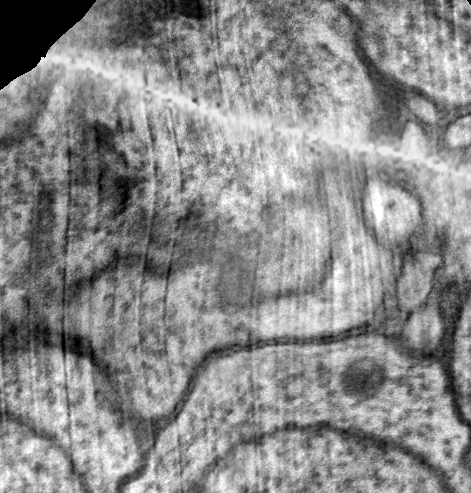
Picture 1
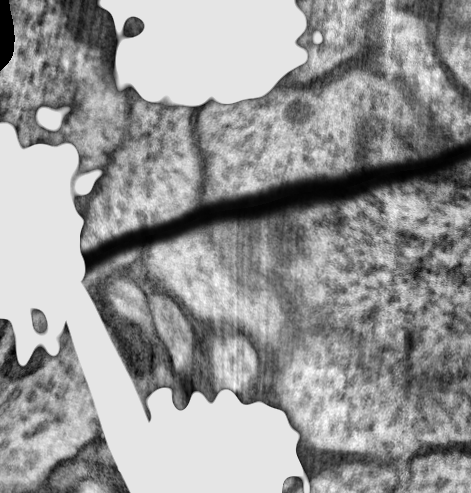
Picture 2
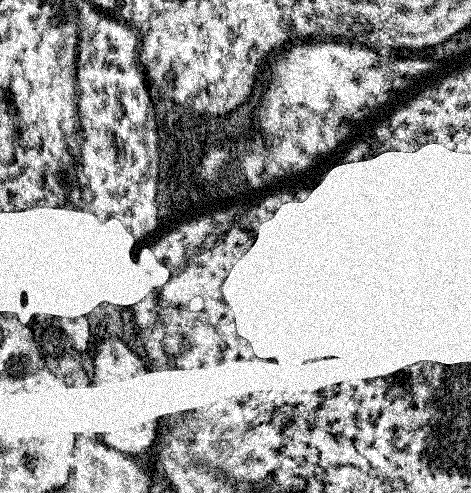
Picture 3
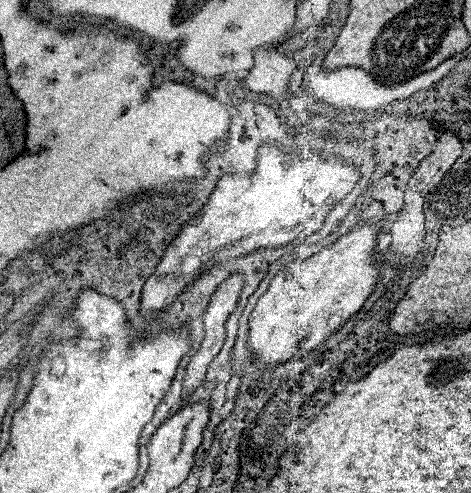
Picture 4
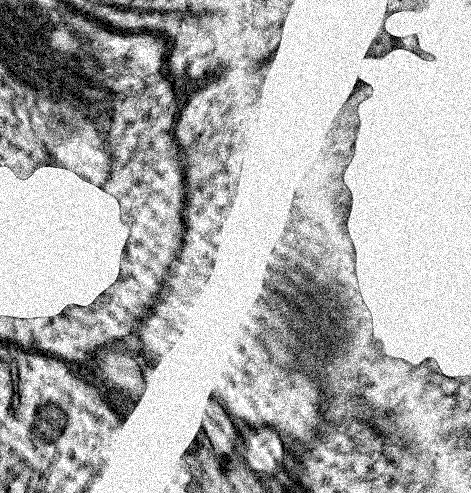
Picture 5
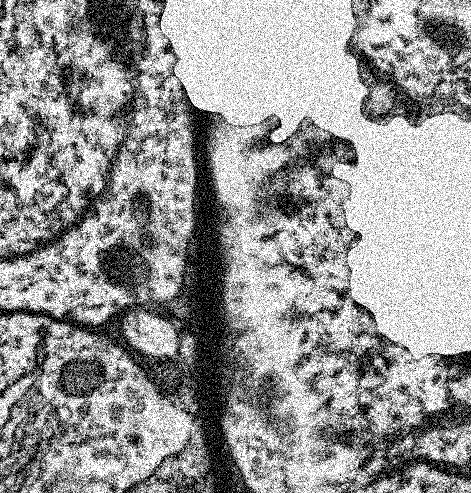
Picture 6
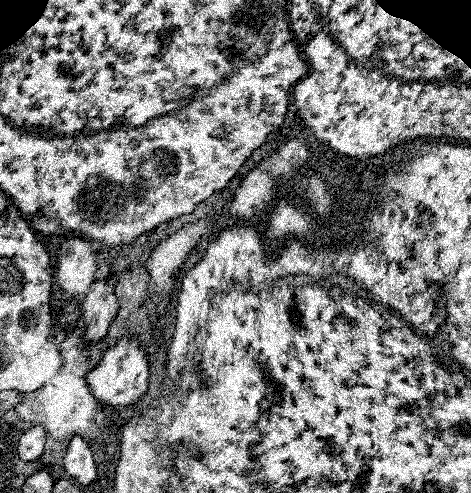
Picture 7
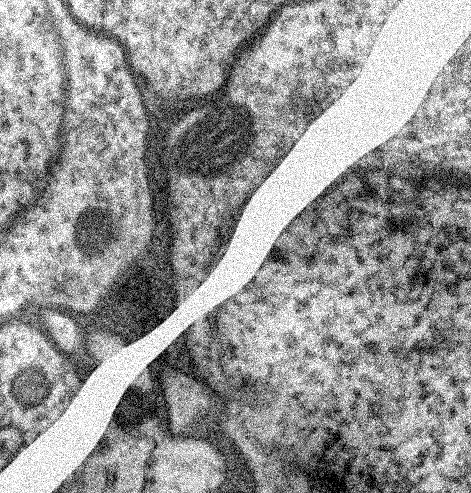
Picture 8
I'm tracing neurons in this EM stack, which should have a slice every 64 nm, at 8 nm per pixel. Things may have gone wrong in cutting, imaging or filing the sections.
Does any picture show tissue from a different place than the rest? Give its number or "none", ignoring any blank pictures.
4

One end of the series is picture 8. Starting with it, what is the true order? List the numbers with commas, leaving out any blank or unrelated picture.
8, 3, 7, 6, 1, 2, 5

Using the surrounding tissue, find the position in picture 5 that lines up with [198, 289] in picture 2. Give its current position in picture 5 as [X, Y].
[241, 392]

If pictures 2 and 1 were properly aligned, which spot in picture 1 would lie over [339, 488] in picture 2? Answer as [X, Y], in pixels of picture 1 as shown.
[390, 49]

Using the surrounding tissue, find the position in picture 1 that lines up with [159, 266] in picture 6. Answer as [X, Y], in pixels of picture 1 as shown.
[347, 356]

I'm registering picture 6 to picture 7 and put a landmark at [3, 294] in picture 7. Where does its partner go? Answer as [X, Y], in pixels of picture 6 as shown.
[92, 388]

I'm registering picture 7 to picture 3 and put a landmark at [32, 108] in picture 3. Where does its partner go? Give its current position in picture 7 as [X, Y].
[181, 50]

